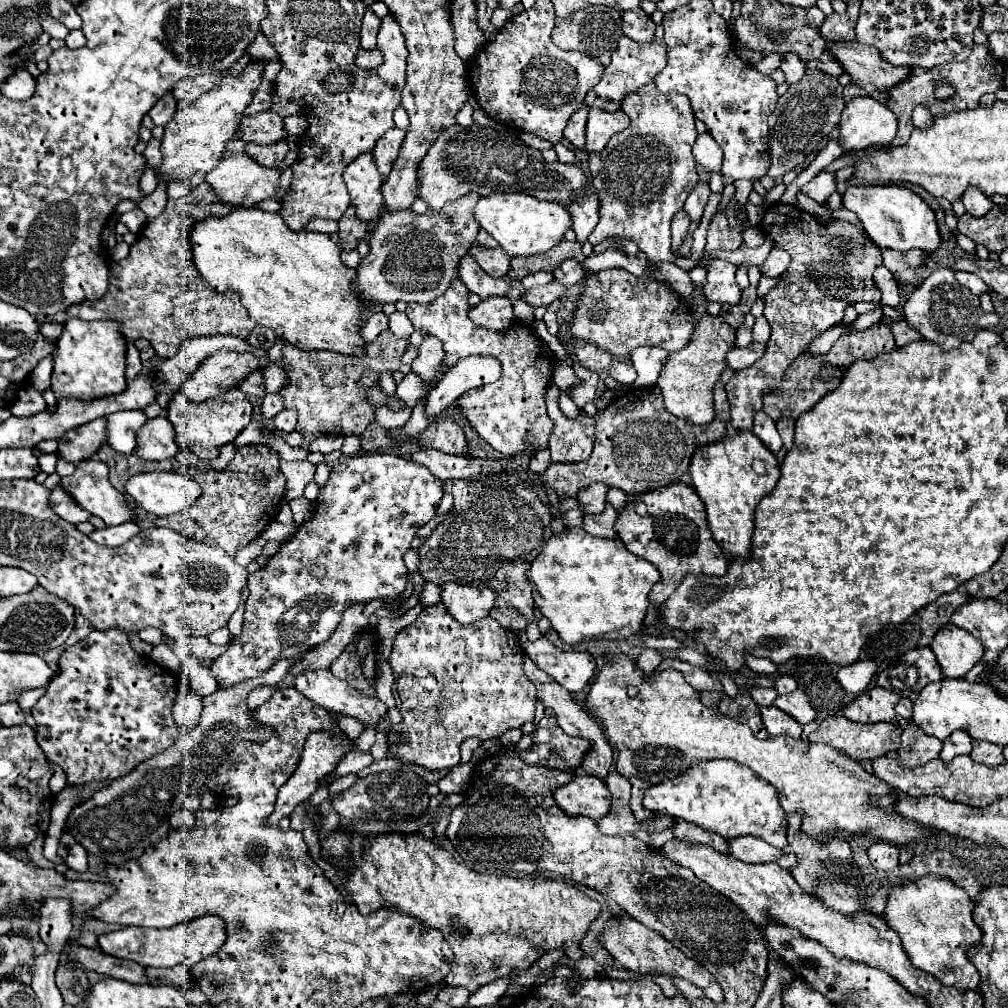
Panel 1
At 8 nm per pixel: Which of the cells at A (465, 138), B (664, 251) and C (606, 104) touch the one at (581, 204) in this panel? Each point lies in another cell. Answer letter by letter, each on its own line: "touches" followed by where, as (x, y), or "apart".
A: touches (575, 196)
B: touches (598, 215)
C: apart

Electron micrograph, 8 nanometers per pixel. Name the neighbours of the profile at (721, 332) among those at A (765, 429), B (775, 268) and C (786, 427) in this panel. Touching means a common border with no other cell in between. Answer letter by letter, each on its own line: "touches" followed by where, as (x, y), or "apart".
A: apart
B: apart
C: apart

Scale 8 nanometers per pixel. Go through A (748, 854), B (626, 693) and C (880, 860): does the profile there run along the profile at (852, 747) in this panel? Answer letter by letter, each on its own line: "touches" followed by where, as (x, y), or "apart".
A: apart
B: touches (834, 748)
C: apart

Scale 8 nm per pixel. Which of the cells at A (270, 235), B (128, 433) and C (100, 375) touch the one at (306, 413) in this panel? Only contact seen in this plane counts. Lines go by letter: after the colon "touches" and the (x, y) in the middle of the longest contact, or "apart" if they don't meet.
A: touches (326, 350)
B: apart
C: apart

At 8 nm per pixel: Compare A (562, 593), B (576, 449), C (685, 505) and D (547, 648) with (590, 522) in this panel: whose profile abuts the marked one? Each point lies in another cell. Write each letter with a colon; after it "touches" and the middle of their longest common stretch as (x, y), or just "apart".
A: touches (596, 536)
B: apart
C: touches (614, 525)
D: apart

